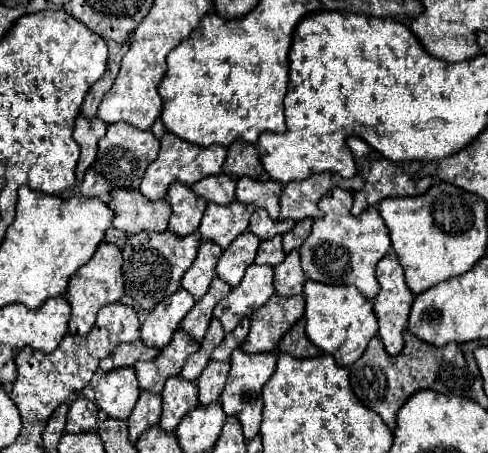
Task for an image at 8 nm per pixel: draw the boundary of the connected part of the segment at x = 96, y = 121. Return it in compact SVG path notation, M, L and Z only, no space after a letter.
M82 114L76 118L74 126L74 140L78 142L82 154L78 160L78 184L84 178L86 168L96 160L96 150L98 150L98 140L106 134L108 124L102 122L100 118L84 118Z

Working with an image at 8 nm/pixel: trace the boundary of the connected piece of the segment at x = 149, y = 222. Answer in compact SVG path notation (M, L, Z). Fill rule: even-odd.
M114 190L110 194L108 206L116 214L114 226L128 232L138 234L142 230L152 232L164 232L170 220L170 206L166 200L160 202L148 202L140 194L140 190Z

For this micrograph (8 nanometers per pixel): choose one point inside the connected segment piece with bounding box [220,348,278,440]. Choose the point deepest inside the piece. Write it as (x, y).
(242, 397)

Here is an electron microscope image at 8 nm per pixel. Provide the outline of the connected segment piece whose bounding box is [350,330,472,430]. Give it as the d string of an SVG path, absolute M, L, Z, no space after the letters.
M404 332L404 350L398 356L390 356L382 340L374 336L360 360L356 360L350 366L350 384L354 394L360 398L360 402L376 410L386 426L390 430L396 428L396 414L404 406L404 402L418 390L434 390L438 384L438 392L452 394L452 396L470 396L472 388L472 374L468 370L468 364L464 360L462 350L458 344L448 344L442 348L436 348L432 344L426 344L424 340L416 338L412 332Z

